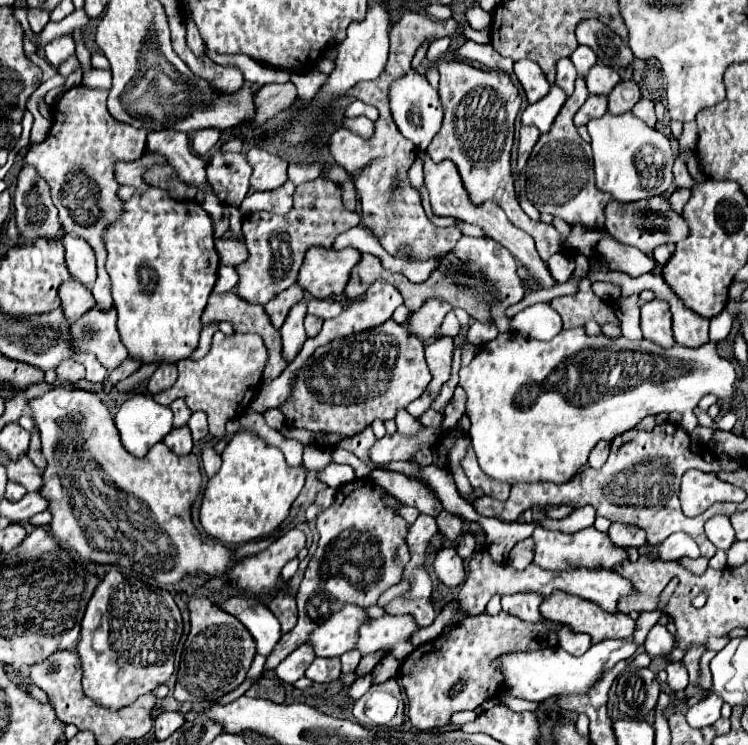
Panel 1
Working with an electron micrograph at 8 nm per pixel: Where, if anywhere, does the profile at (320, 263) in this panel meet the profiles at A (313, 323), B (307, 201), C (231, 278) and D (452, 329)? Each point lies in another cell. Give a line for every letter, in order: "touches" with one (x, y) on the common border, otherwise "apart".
A: apart
B: touches (304, 256)
C: apart
D: apart

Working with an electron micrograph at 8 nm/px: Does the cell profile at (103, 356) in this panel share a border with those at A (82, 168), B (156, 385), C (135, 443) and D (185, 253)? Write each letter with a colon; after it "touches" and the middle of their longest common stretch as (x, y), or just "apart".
A: touches (102, 310)
B: apart
C: apart
D: touches (119, 333)

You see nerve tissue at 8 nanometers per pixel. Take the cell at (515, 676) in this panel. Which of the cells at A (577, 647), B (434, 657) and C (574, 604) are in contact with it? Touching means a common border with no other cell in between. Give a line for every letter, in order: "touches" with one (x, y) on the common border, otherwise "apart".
A: touches (571, 653)
B: touches (508, 654)
C: touches (613, 638)

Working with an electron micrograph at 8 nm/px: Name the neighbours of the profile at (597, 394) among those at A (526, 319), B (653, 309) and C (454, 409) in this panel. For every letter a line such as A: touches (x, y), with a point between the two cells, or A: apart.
A: touches (534, 338)
B: touches (658, 344)
C: touches (465, 397)

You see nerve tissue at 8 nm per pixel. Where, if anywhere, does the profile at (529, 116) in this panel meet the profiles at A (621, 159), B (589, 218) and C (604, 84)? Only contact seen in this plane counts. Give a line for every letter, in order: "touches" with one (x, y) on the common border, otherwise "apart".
A: apart
B: touches (556, 116)
C: apart

